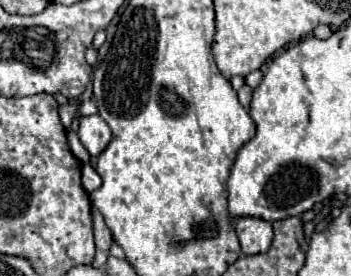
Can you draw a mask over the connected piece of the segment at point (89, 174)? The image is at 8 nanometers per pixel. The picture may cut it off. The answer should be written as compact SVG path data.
M84 164L82 168L82 186L84 190L90 194L92 190L100 188L100 176L96 174L96 170L90 166L90 164Z

